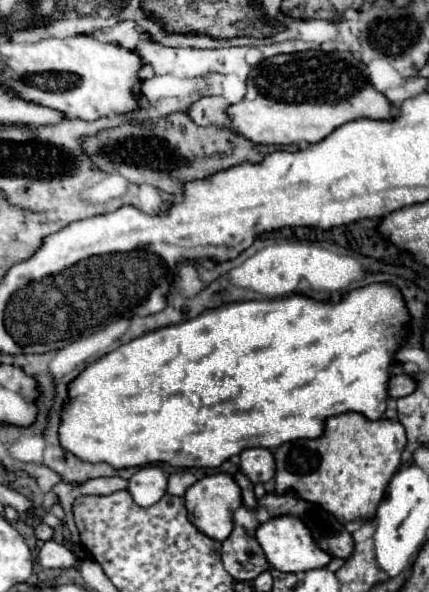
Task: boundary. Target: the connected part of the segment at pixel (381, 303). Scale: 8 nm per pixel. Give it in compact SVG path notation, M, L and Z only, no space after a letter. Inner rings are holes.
M372 283L360 289L354 289L346 293L336 305L334 303L322 303L314 301L304 295L290 295L282 299L262 299L262 301L242 301L242 303L230 303L212 311L204 311L202 315L182 321L178 325L162 327L156 331L150 331L138 339L132 339L130 343L120 345L118 349L102 355L98 361L90 363L70 385L68 385L68 397L60 413L60 427L58 427L58 439L60 447L66 453L76 455L78 459L86 463L108 463L114 469L126 469L126 467L144 467L144 465L156 465L156 463L168 463L172 467L192 469L192 467L220 467L226 459L232 455L238 455L242 449L248 447L266 447L274 449L286 441L296 439L316 439L322 435L322 425L326 417L342 415L342 413L360 413L370 421L382 419L386 411L388 401L388 379L392 355L402 345L404 339L404 325L408 323L410 315L406 311L402 293L390 285L390 283Z

